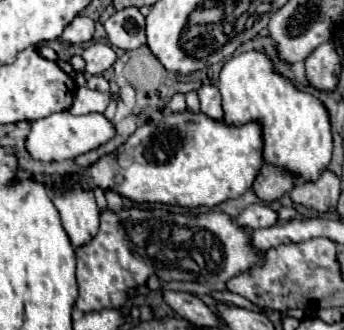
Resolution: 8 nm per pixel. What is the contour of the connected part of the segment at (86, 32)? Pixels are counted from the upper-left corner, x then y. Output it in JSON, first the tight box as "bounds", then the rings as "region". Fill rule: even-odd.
{"bounds":[61,16,95,46],"region":[[[77,16],[77,18],[65,28],[65,32],[61,34],[61,40],[63,40],[63,42],[69,42],[69,44],[81,46],[81,44],[91,42],[93,32],[95,32],[93,20],[87,18],[87,16]]]}

